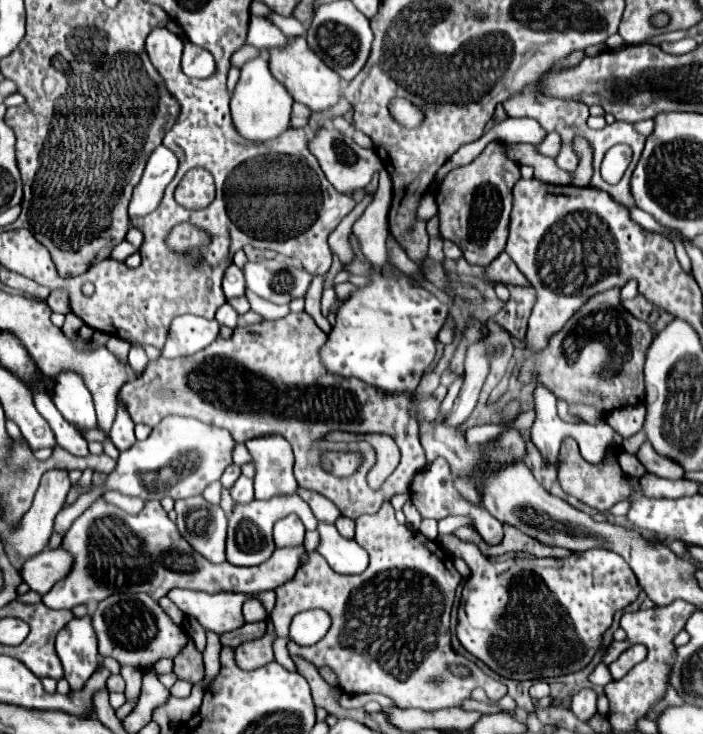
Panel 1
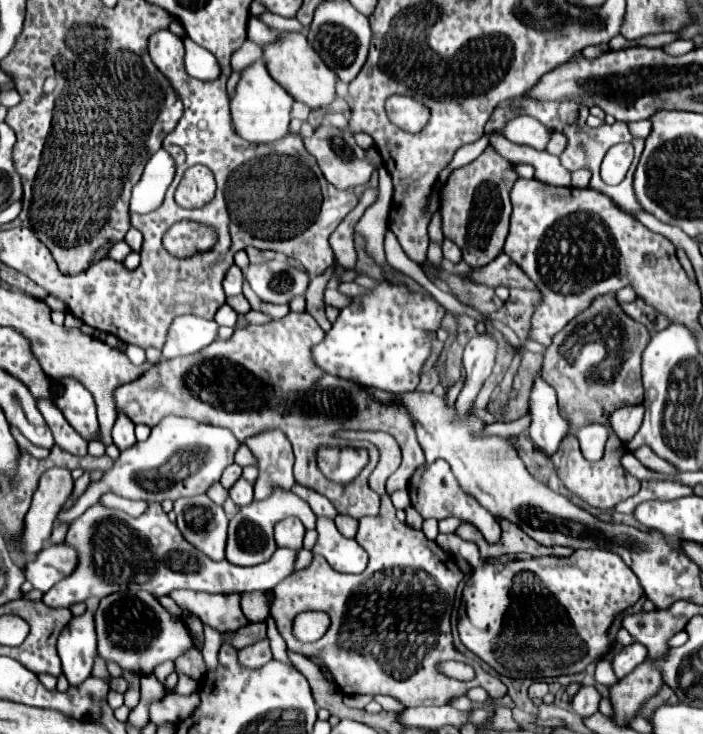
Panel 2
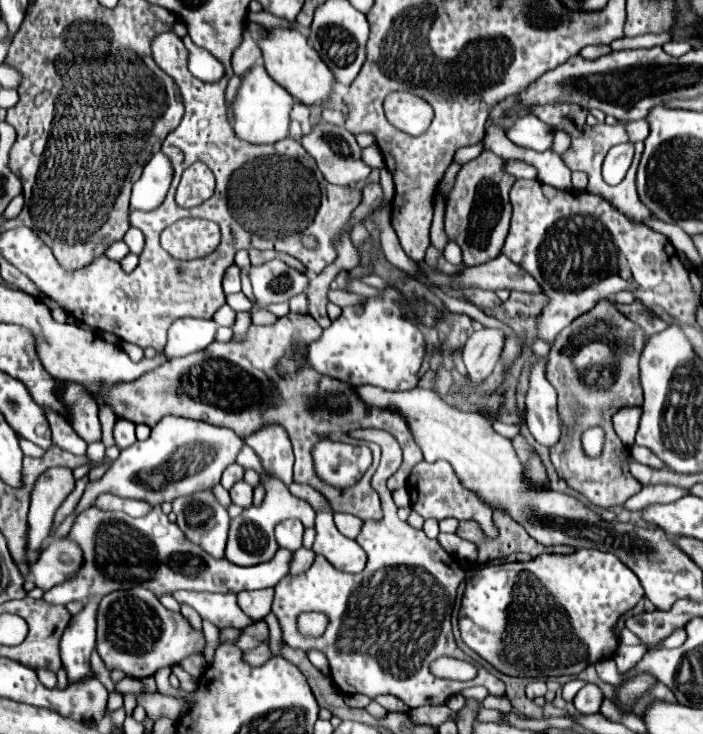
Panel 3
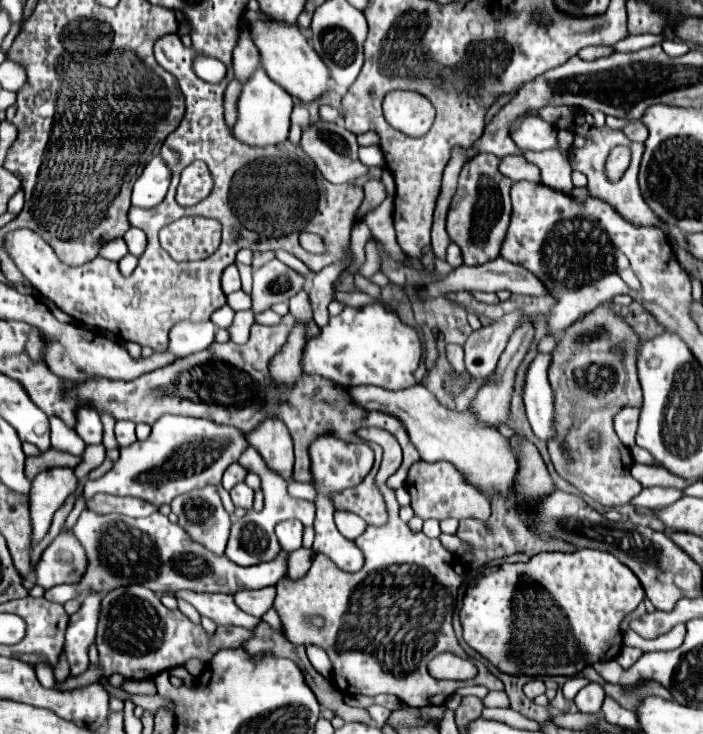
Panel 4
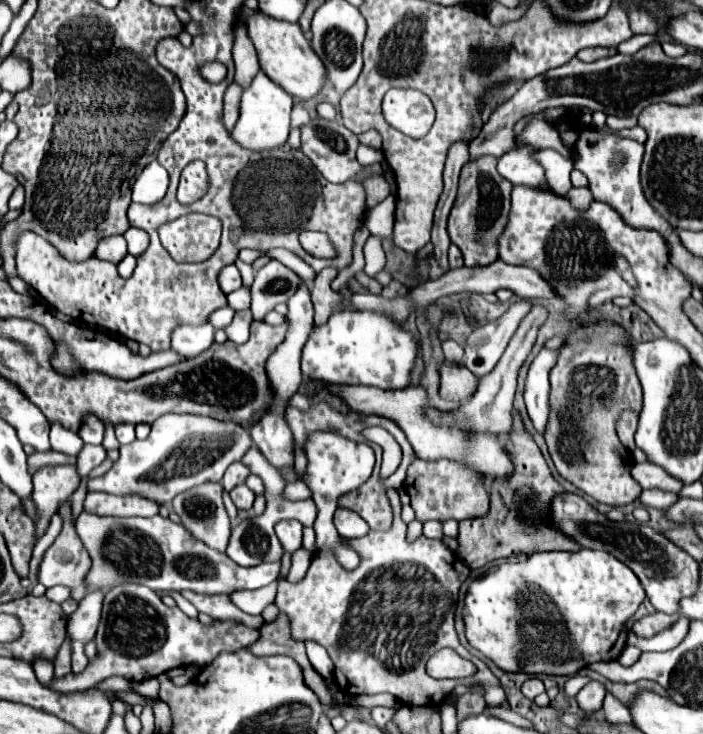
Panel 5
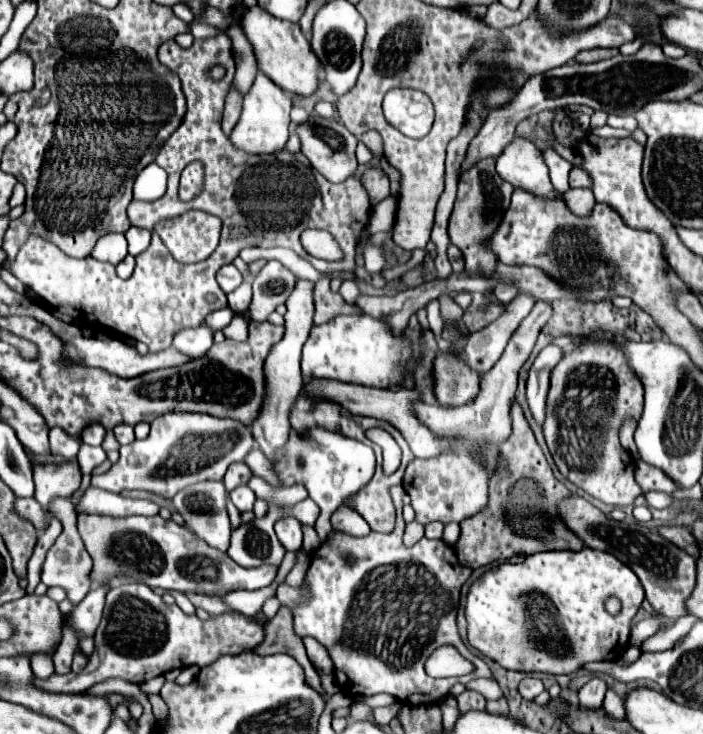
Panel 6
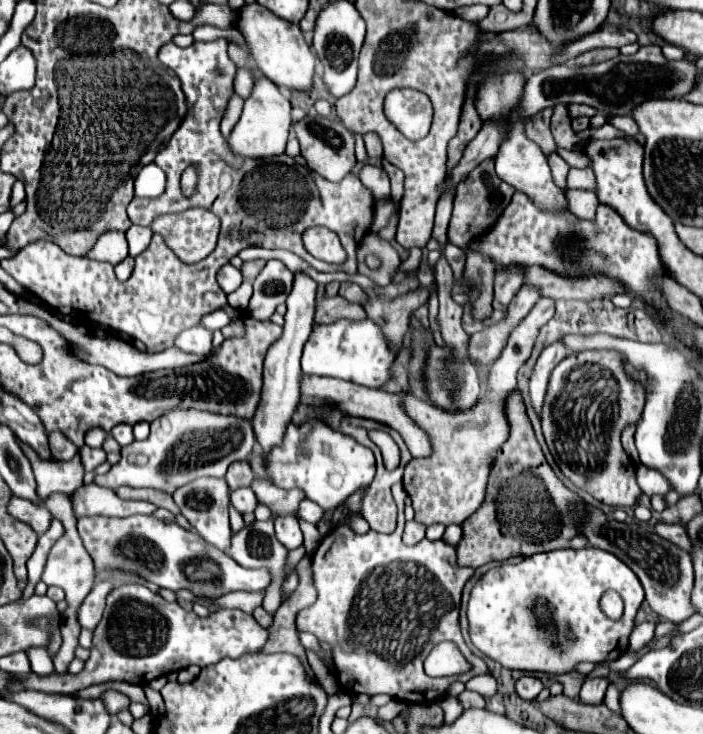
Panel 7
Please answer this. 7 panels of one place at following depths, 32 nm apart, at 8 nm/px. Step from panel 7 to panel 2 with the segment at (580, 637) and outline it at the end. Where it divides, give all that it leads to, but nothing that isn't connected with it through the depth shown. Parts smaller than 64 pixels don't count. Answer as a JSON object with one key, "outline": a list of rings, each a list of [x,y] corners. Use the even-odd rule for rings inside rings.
{"outline":[[[438,534],[436,542],[446,552],[454,552],[456,558],[464,558],[472,566],[472,574],[466,580],[458,610],[460,640],[468,650],[480,656],[502,676],[536,680],[582,672],[590,662],[612,652],[614,642],[610,640],[608,630],[614,618],[626,608],[634,606],[644,594],[636,574],[614,552],[576,550],[566,558],[540,556],[512,562],[484,562],[480,560],[476,544],[466,542],[456,534]]]}

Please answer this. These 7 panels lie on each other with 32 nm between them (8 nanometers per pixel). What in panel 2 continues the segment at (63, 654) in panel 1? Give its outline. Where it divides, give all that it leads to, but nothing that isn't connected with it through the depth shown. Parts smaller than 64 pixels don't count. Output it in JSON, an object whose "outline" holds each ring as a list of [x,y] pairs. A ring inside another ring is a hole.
{"outline":[[[86,608],[86,612],[80,616],[74,616],[64,628],[58,640],[58,654],[62,660],[62,670],[72,686],[78,686],[90,676],[92,660],[96,654],[96,630],[92,608]]]}

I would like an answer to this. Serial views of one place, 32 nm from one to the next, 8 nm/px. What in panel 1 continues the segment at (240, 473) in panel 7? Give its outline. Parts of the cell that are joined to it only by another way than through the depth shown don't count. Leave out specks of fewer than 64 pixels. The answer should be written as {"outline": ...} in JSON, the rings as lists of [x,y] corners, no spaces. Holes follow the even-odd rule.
{"outline":[[[230,464],[230,466],[224,470],[224,474],[222,474],[220,482],[222,482],[222,486],[224,486],[224,488],[232,488],[232,484],[238,480],[238,476],[240,476],[240,466]]]}

